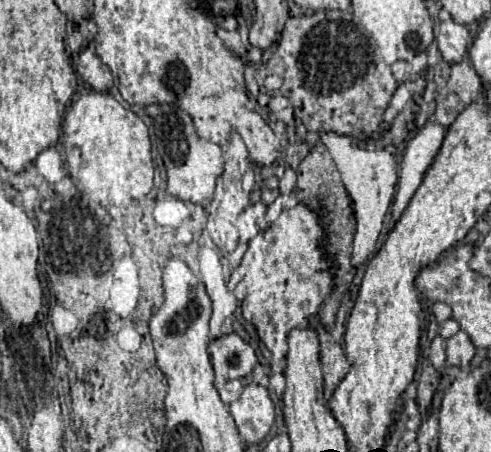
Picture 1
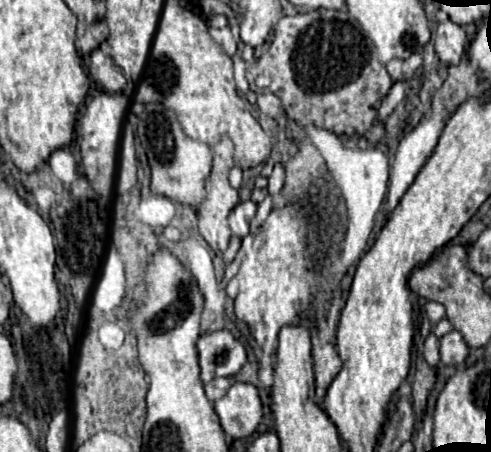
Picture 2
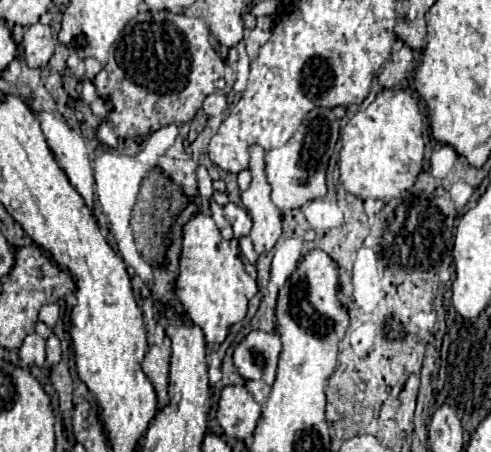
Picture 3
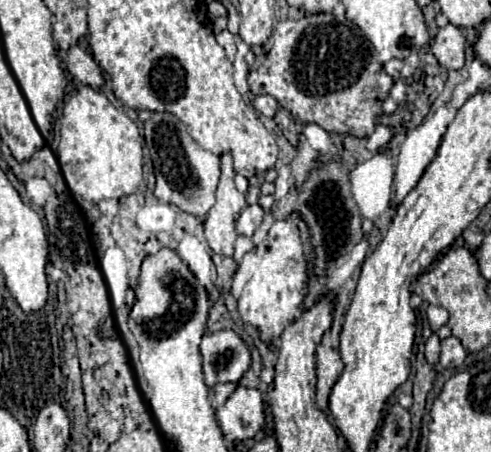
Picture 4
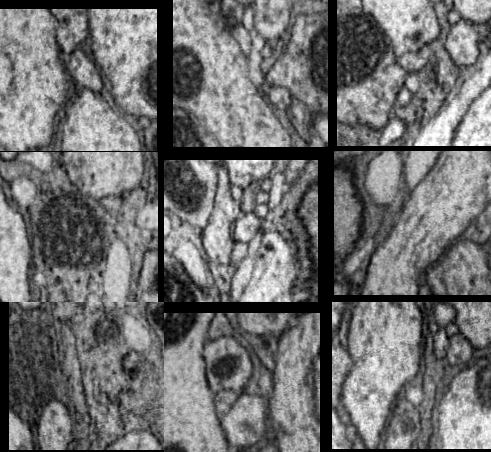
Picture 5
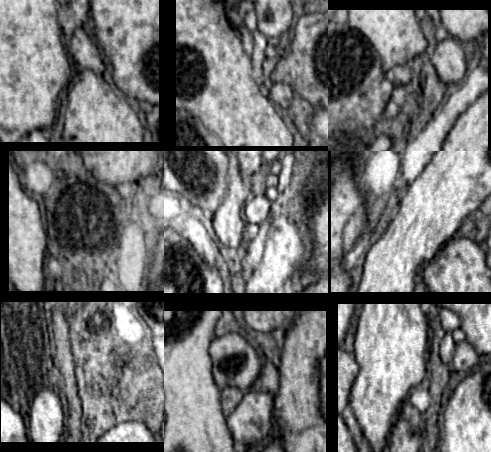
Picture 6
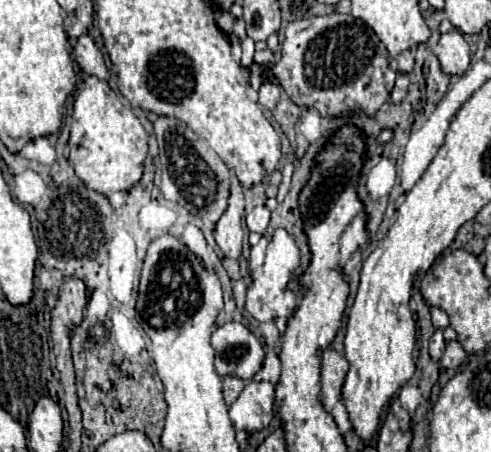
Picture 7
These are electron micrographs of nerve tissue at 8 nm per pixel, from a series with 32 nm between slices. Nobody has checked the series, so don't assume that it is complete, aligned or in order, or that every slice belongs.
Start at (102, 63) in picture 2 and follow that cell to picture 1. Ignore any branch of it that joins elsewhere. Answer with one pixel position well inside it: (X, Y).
(93, 70)

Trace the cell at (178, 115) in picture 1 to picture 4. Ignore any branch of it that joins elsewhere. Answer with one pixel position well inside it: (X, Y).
(187, 175)

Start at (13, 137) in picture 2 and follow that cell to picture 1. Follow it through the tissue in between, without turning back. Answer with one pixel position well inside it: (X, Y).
(17, 65)

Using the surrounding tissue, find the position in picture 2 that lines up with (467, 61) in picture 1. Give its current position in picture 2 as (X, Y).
(464, 61)

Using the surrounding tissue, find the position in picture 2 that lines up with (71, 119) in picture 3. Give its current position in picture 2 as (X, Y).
(413, 118)

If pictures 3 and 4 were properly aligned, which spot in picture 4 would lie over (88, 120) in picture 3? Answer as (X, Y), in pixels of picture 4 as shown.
(398, 121)

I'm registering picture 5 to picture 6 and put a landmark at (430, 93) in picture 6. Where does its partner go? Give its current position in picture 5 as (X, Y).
(443, 78)

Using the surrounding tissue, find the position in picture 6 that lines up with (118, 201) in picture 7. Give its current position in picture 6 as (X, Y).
(127, 190)

